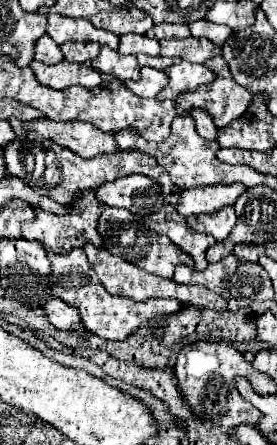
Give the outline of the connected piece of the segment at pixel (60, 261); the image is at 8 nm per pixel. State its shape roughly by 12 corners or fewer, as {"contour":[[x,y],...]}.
{"contour":[[83,247],[45,253],[51,291],[81,325],[121,341],[175,313],[172,298],[133,301],[99,283]]}

